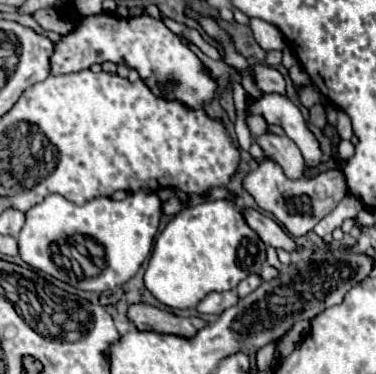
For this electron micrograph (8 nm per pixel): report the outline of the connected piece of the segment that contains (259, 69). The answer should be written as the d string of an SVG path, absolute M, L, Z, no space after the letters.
M255 64L255 66L251 66L251 72L253 72L255 86L259 90L285 94L285 80L283 80L283 76L275 68L271 68L267 64Z

